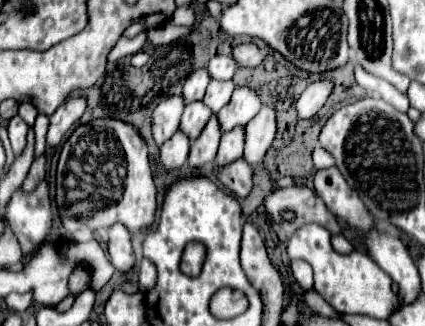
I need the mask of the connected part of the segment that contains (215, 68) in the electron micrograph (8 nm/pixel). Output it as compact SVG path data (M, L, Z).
M214 56L206 70L208 70L212 80L224 82L224 80L230 80L234 76L236 68L238 68L238 64L234 64L232 56Z

